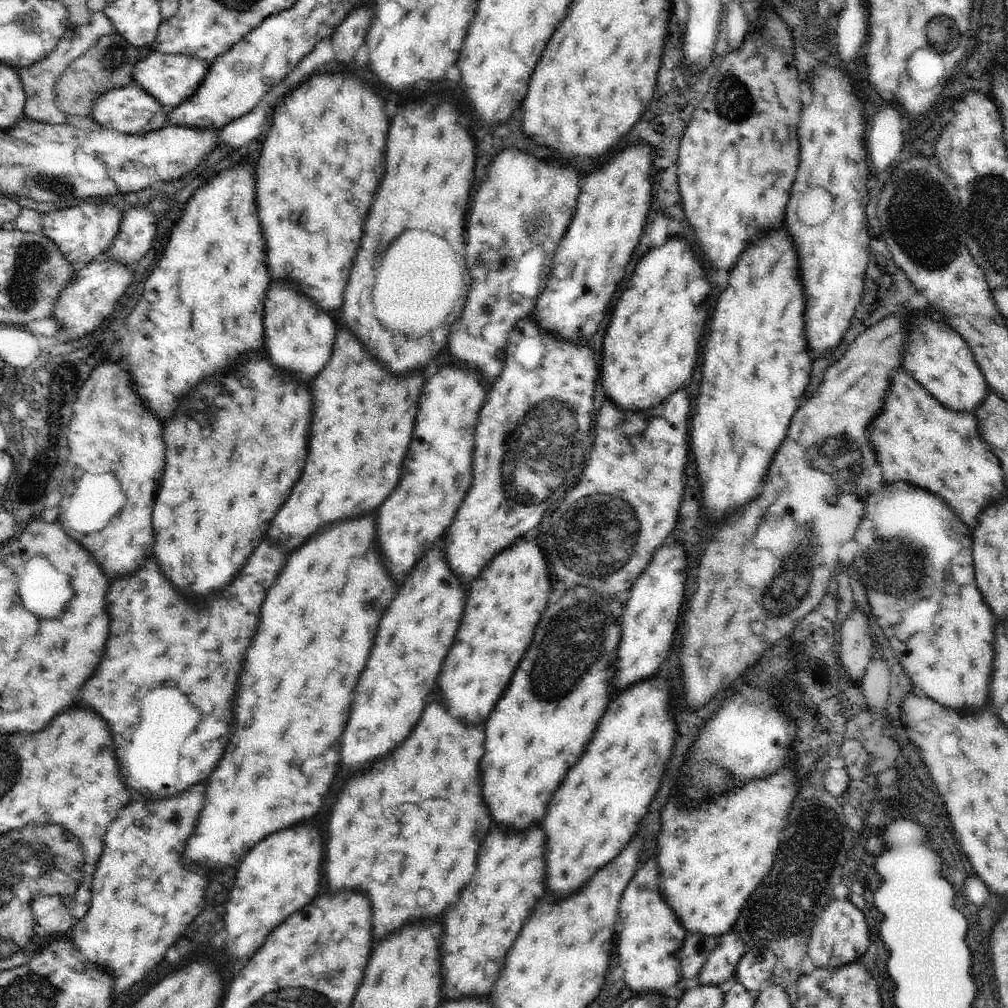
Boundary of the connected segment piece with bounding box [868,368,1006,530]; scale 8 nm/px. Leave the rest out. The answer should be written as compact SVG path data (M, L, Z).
M898 368L892 374L892 386L890 386L890 394L886 398L884 410L878 412L878 416L868 426L868 442L876 450L878 464L884 470L884 478L888 482L900 482L906 478L906 482L914 482L916 486L924 490L940 494L944 500L948 500L954 512L958 512L958 516L970 526L971 530L976 528L978 514L984 510L984 506L988 506L992 500L1006 494L1000 460L988 450L988 444L980 440L976 416L970 412L948 410L936 398L932 398L902 368Z

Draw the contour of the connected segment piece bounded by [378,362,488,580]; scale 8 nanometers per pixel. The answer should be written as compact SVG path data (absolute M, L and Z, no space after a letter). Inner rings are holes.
M458 362L442 366L424 386L412 446L404 460L408 476L400 478L396 492L378 510L378 544L396 580L404 580L424 552L438 544L472 484L474 430L486 394L480 372Z

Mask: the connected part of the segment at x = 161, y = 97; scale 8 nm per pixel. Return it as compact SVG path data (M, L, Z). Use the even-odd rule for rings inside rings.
M153 51L145 52L134 65L133 81L140 89L151 94L164 108L176 108L184 99L196 92L199 82L206 74L210 62L184 55L163 55Z

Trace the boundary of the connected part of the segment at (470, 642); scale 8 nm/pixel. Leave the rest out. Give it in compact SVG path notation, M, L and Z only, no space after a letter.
M518 538L496 558L492 558L488 566L484 566L484 572L476 578L476 582L472 582L460 630L440 672L440 690L444 698L450 698L452 714L456 716L462 714L466 720L478 720L492 712L494 704L500 700L508 682L512 680L516 666L520 664L520 660L524 658L526 650L532 644L536 624L548 606L550 586L552 582L550 582L548 562L546 556L542 560L542 548L538 546L536 540Z

